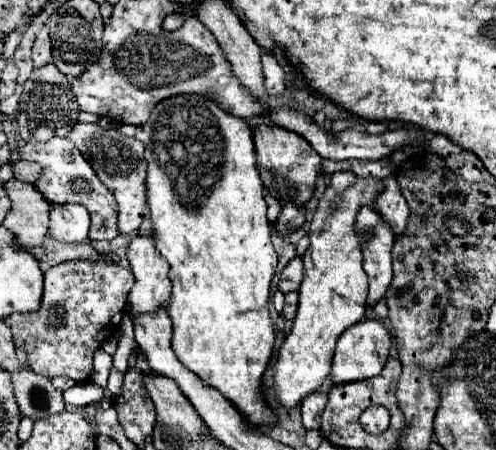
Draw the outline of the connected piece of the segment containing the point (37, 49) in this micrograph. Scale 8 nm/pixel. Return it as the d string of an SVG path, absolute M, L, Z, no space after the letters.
M48 28L40 30L40 34L34 42L34 48L32 48L32 60L34 60L34 66L44 66L44 64L52 62L52 46L50 46Z

